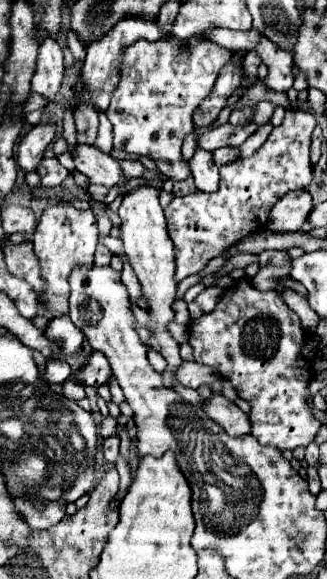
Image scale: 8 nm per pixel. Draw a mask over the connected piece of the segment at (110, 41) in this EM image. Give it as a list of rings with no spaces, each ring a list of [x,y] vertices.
[[[123,17],[121,21],[117,21],[99,41],[93,41],[87,47],[87,57],[83,63],[83,81],[85,81],[85,89],[87,89],[87,97],[91,97],[91,101],[97,105],[97,109],[107,109],[109,105],[109,95],[113,91],[113,87],[117,85],[117,75],[119,75],[119,65],[121,65],[121,51],[125,51],[125,47],[129,47],[129,43],[135,43],[137,39],[151,39],[157,41],[161,37],[161,27],[157,21],[153,19],[145,19],[145,17]]]

